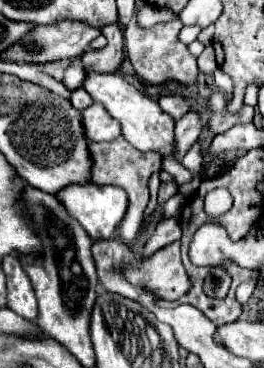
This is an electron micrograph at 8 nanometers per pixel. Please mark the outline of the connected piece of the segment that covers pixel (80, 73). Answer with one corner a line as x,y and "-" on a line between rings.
75,60
67,70
65,70
65,78
63,84
69,92
73,92
75,88
81,88
81,82
85,80
85,68
81,66
79,60

